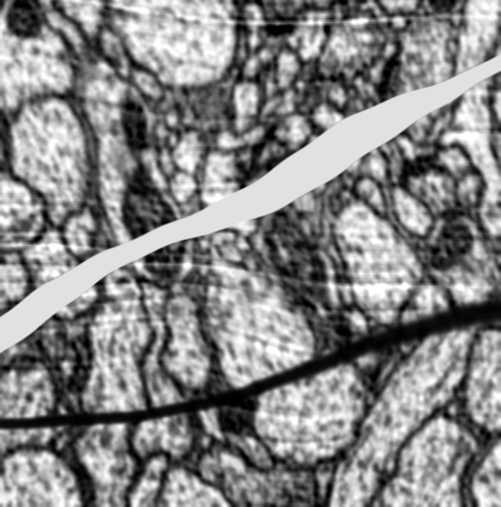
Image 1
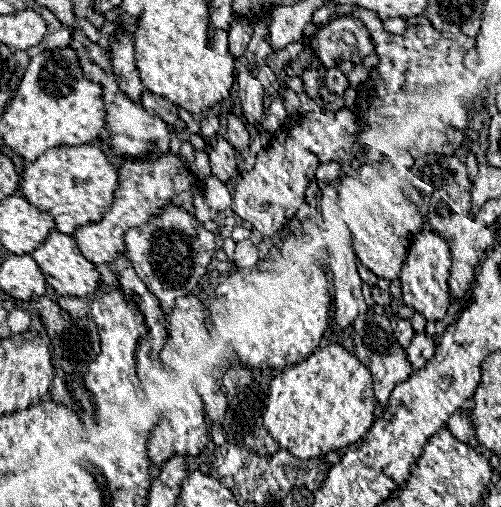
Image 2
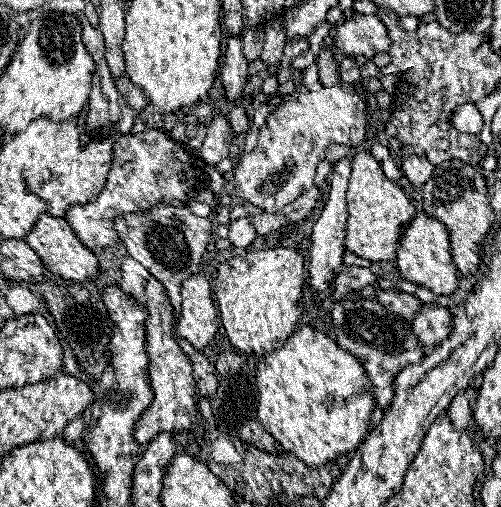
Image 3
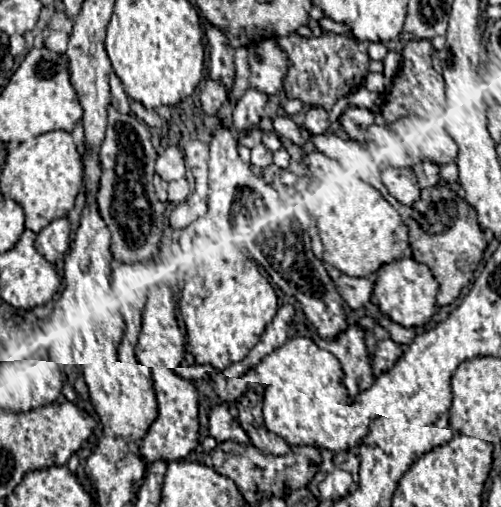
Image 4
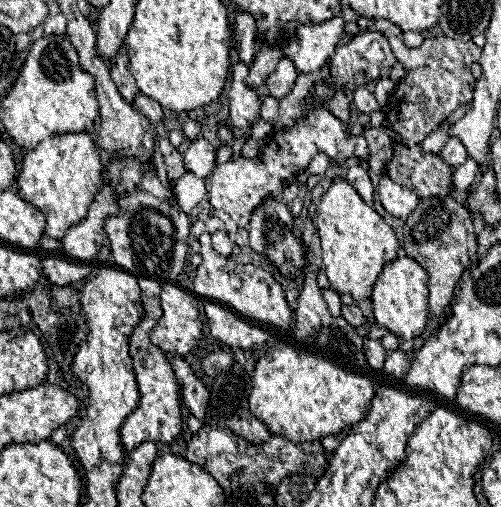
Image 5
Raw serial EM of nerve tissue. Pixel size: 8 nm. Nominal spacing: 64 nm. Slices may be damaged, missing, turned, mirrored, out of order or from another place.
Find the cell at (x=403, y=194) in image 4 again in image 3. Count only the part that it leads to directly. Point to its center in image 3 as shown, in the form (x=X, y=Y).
(x=420, y=171)

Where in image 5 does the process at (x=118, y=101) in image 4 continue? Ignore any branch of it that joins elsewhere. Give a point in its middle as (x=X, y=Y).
(x=121, y=75)

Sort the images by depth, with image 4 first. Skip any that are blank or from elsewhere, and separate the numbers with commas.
4, 1, 5, 2, 3

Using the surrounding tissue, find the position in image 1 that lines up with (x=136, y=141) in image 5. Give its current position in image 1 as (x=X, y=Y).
(x=126, y=116)

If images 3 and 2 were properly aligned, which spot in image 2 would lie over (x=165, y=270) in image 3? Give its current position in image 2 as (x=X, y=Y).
(x=160, y=286)

